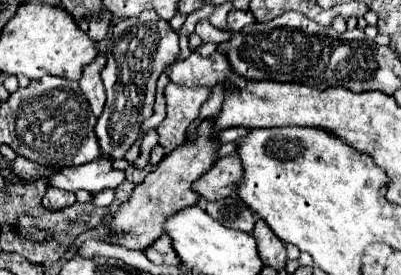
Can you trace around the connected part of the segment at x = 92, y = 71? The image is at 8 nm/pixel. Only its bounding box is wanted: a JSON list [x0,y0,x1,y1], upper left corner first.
[80,55,106,117]

